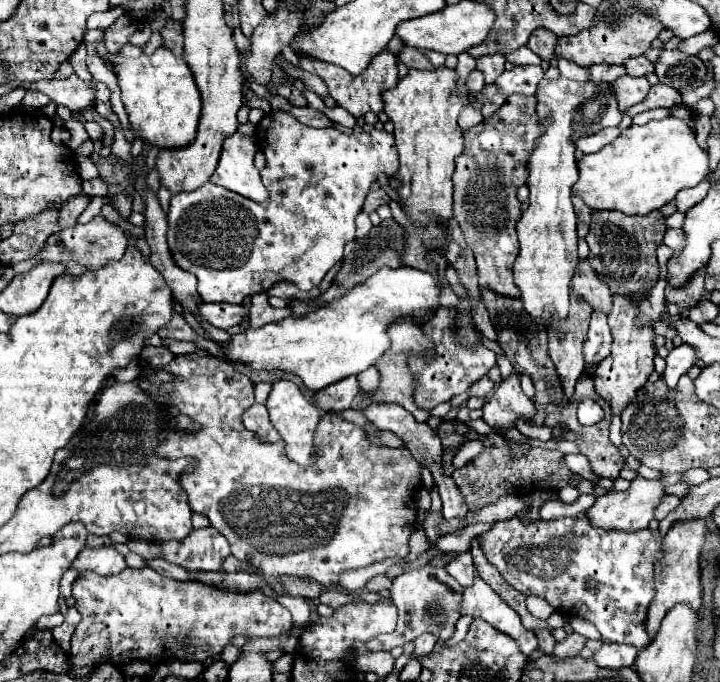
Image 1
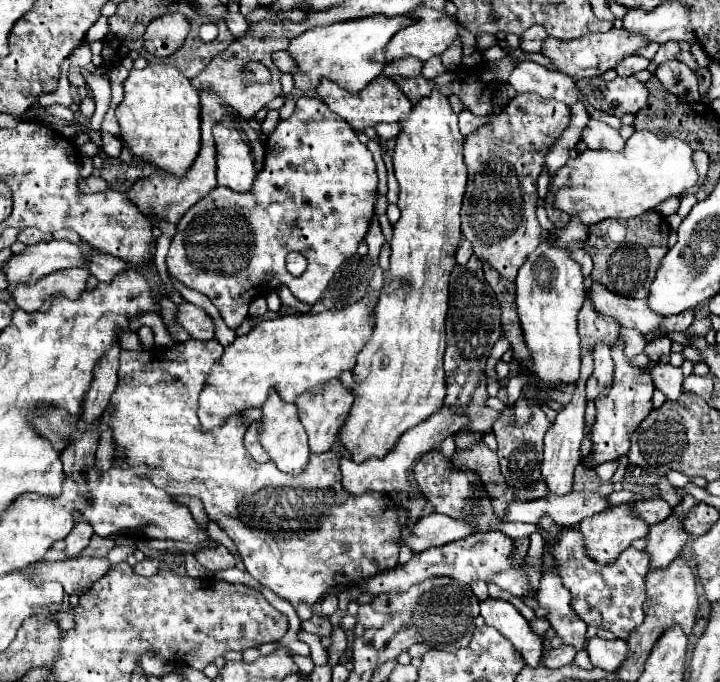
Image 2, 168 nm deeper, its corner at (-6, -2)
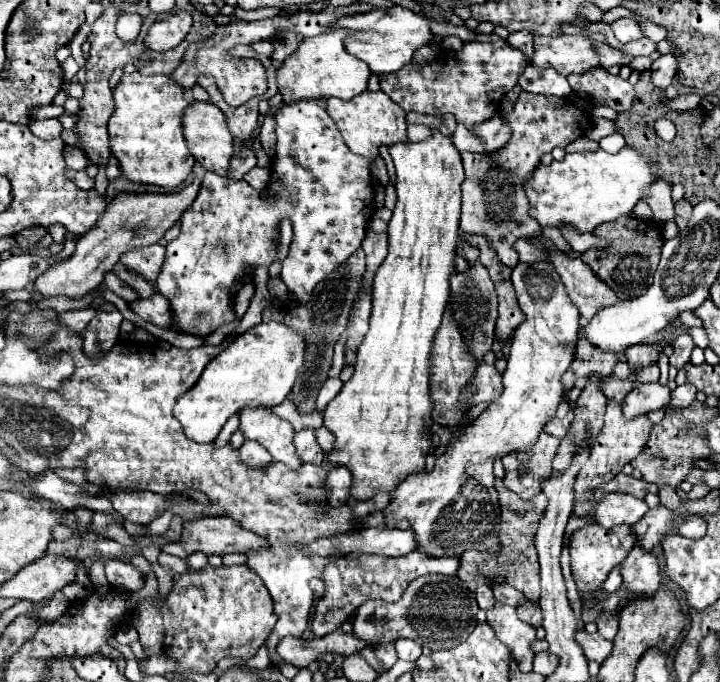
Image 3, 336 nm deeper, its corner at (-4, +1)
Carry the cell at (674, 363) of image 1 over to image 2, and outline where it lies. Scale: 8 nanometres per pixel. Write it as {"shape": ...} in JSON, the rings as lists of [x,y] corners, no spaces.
{"shape":[[[656,364],[650,370],[652,384],[656,390],[664,392],[668,400],[678,400],[682,394],[682,370],[674,368],[672,364]]]}

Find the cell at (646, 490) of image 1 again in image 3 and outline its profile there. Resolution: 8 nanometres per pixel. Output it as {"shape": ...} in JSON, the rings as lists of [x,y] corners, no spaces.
{"shape":[[[584,525],[582,529],[574,531],[570,537],[570,555],[572,555],[572,573],[576,577],[578,589],[582,593],[590,593],[604,583],[608,573],[626,559],[626,553],[634,547],[636,535],[630,525],[618,525],[614,529],[604,529],[602,525]]]}

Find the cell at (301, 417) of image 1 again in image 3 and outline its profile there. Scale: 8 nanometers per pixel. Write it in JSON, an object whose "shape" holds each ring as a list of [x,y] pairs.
{"shape":[[[244,407],[240,411],[240,431],[246,439],[258,441],[274,461],[286,463],[290,469],[302,465],[300,455],[292,443],[294,427],[278,417],[270,407]]]}

